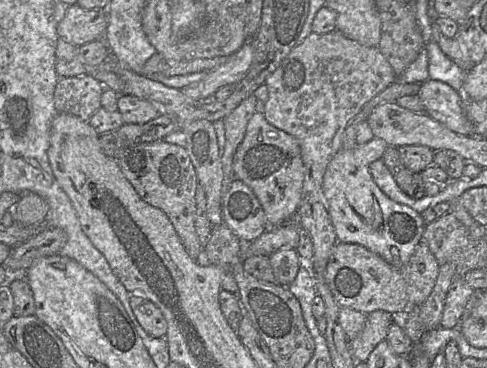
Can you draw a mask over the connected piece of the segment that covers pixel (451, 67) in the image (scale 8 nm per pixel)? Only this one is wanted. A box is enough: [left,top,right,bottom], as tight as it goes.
[425,40,466,92]

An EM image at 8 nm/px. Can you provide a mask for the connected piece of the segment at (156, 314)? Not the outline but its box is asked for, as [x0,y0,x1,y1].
[129,294,167,338]

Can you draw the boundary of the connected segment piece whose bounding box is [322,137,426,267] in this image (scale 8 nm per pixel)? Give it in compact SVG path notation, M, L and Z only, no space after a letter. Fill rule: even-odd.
M374 137L366 144L357 145L349 150L341 149L327 166L322 189L338 242L362 245L382 257L390 265L401 267L410 260L417 245L422 241L426 225L421 213L390 199L373 180L369 166L382 158L387 146L388 144L383 139Z

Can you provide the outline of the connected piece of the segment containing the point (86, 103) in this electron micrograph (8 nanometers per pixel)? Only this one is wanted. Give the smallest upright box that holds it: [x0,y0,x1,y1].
[54,75,104,120]

